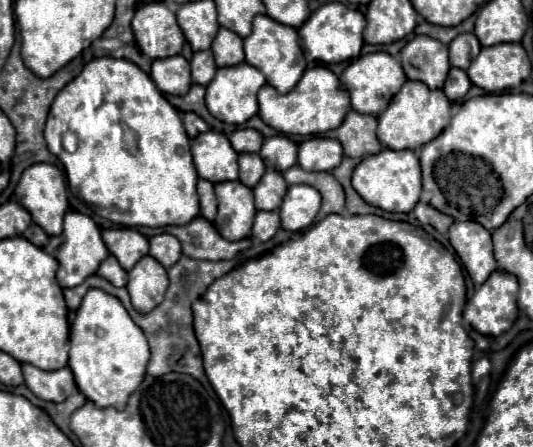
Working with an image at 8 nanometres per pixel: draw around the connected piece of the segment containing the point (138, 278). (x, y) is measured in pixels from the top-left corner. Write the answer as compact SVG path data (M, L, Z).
M146 255L130 269L126 289L130 293L136 311L148 313L164 299L164 293L168 289L166 269L154 257Z

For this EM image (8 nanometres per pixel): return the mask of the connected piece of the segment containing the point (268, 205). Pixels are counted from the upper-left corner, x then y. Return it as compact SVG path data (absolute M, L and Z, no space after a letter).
M266 171L264 177L258 181L254 187L254 197L256 197L256 209L264 211L276 211L284 199L284 193L288 189L288 183L284 181L282 173L276 171Z

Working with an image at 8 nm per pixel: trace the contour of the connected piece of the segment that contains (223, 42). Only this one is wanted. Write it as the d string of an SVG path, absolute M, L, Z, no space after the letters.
M220 29L216 39L212 41L212 53L218 67L238 65L244 61L244 49L242 49L242 37L232 33L230 29Z

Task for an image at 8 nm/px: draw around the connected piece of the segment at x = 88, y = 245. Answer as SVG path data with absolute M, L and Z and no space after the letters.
M68 211L64 215L64 231L58 237L50 237L44 251L50 253L60 263L60 269L56 273L56 279L58 279L60 287L80 285L86 277L94 275L98 271L100 263L108 257L108 249L102 241L102 237L100 237L98 225L88 215L82 215L78 211Z

